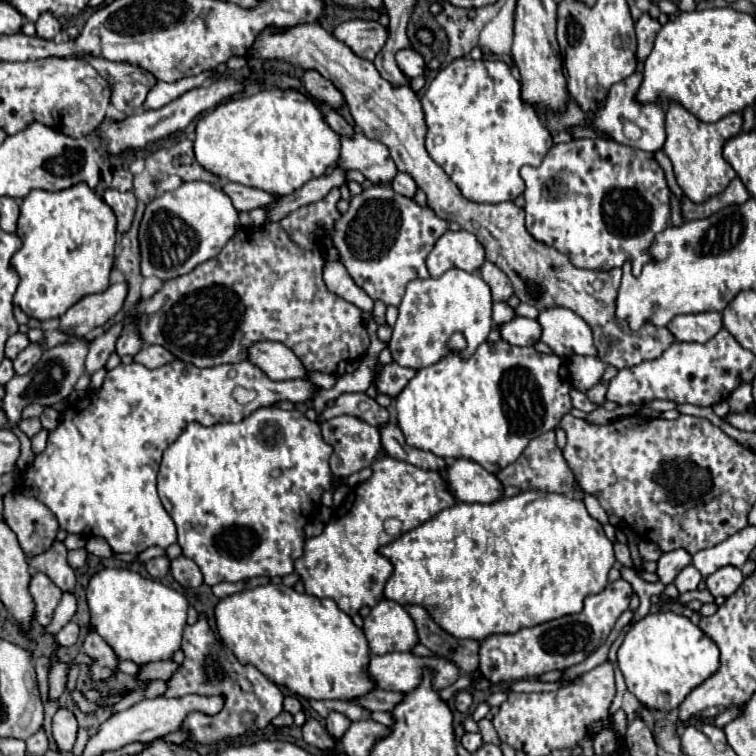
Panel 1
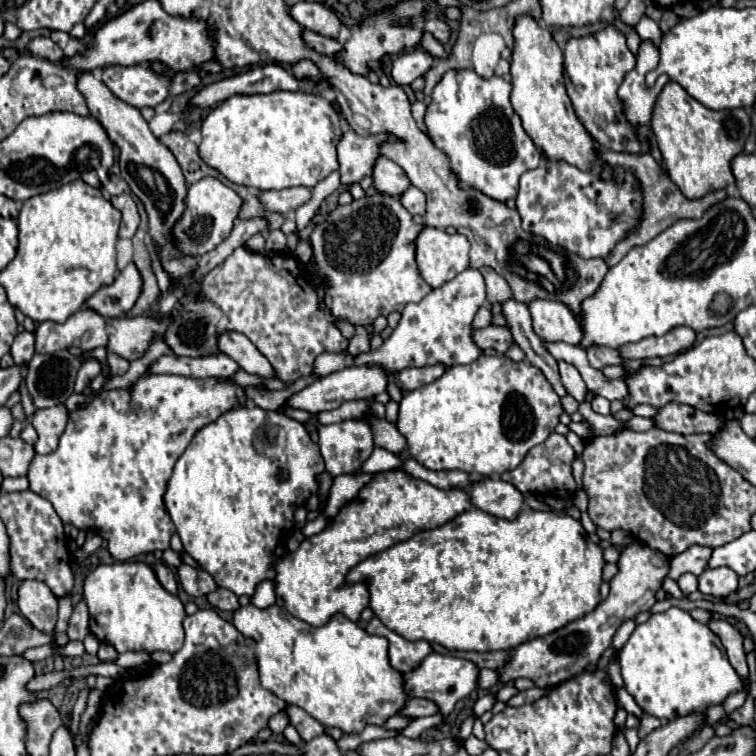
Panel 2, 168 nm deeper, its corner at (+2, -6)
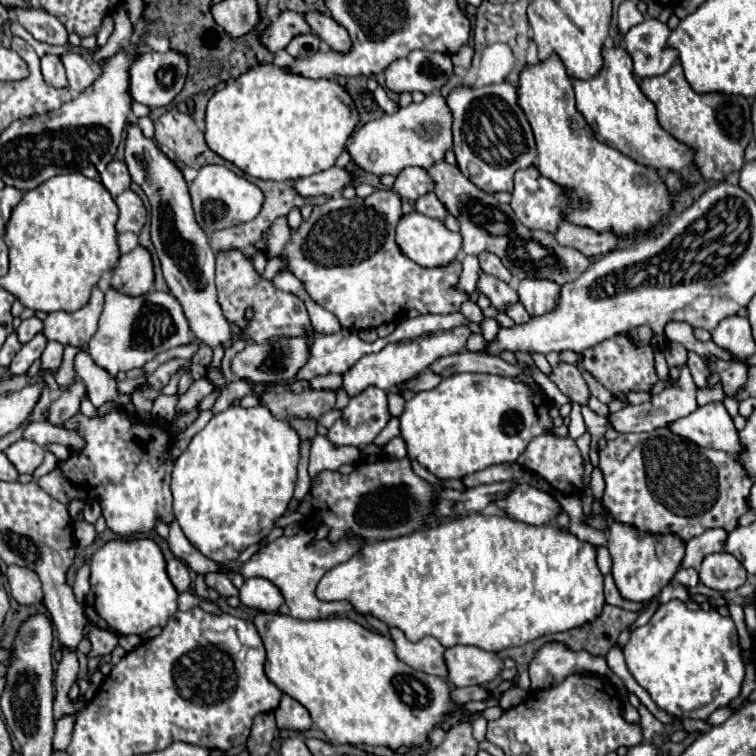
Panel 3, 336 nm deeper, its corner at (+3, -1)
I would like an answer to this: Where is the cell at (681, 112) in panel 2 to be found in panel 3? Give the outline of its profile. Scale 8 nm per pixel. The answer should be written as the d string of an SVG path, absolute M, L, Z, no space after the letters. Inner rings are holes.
M673 63L665 75L641 79L639 87L643 95L655 103L659 125L695 151L695 165L705 179L725 181L727 175L741 171L745 147L753 139L751 105L743 95L695 93L685 79L681 63Z

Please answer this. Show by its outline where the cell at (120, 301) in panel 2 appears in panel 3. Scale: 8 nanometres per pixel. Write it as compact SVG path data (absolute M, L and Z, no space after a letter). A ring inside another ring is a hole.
M137 245L131 253L121 255L113 271L111 287L117 287L117 291L125 291L127 295L143 295L153 289L153 283L153 259L145 247Z

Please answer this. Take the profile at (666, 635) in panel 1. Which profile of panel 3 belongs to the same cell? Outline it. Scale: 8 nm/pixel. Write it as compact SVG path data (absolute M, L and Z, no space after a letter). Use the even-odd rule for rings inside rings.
M671 599L663 603L647 625L637 627L631 633L627 647L623 649L625 661L637 683L651 695L651 699L663 711L675 717L707 719L715 709L725 707L729 701L739 697L741 683L745 677L745 663L741 659L741 647L737 629L731 617L721 615L719 611L689 609L683 601Z

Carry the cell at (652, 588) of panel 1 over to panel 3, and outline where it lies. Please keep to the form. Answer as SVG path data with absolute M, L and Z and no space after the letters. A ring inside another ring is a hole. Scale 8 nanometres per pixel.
M597 547L597 565L603 575L607 575L611 571L611 555L609 555L607 547Z

